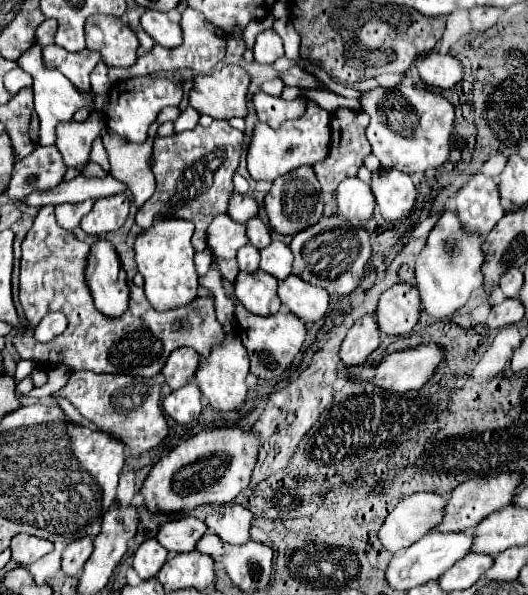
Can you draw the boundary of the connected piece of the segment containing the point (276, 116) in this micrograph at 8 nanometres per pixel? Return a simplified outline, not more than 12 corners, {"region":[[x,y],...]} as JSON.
{"region":[[265,92],[253,98],[259,120],[277,128],[299,118],[307,96],[295,100],[275,98]]}

